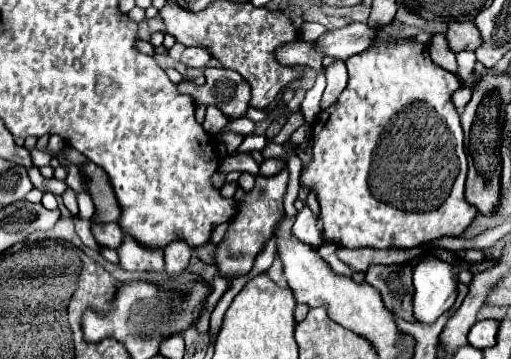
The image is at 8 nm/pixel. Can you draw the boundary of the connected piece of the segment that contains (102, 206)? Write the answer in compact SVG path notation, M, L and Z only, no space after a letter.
M93 163L83 165L81 171L89 179L87 193L93 197L93 203L95 203L93 219L99 223L117 221L117 217L121 217L121 209L117 209L117 197L113 193L113 187L109 185L107 173L99 165L93 165Z

